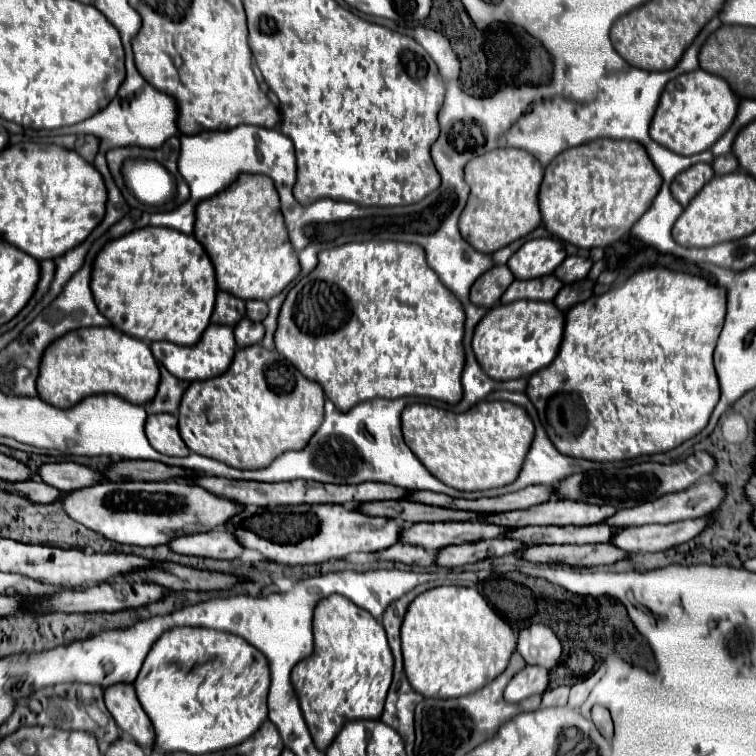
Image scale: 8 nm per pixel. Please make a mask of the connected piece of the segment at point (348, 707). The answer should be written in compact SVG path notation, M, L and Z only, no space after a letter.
M339 594L317 604L313 634L315 652L295 668L293 686L315 746L325 752L347 722L381 718L393 678L393 654L381 622Z

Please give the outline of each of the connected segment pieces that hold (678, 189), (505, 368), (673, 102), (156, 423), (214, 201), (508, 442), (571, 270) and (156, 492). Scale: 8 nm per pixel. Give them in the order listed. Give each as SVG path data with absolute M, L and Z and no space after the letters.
M695 164L691 168L687 168L685 172L681 172L677 176L677 180L673 180L673 196L683 204L687 206L693 196L715 176L711 164Z
M515 300L491 308L477 324L473 336L473 350L477 362L493 380L513 380L535 374L549 366L559 352L563 338L565 314L553 302Z
M705 70L681 74L667 84L653 116L649 134L659 144L665 144L665 148L683 156L705 152L733 124L739 102L739 96L735 96L729 82L725 82L721 76L709 74Z
M161 414L161 416L149 416L145 424L145 434L151 446L169 456L189 456L189 448L179 436L177 428L177 416L173 414Z
M241 174L231 188L203 200L197 206L195 238L213 260L219 290L231 292L241 300L267 302L281 294L301 272L281 214L279 194L269 176Z
M479 402L463 414L431 404L411 404L403 410L401 420L405 442L425 468L443 484L469 492L515 482L535 436L533 420L513 402Z
M567 256L567 258L563 260L563 264L555 270L555 276L557 276L561 282L571 284L571 282L577 282L577 280L587 278L591 266L593 266L593 260L591 260L591 258Z
M189 480L105 482L97 484L97 488L85 488L85 492L69 492L69 500L59 506L85 528L119 544L133 544L143 548L165 546L177 538L173 536L177 532L211 532L225 526L233 516L243 512L243 506L239 506L237 502L215 496L205 488L191 484Z

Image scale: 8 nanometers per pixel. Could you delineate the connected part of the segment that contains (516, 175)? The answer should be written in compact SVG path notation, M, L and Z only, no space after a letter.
M497 148L473 158L465 166L465 182L471 186L471 194L459 220L463 238L479 252L493 254L499 248L505 248L507 244L533 232L541 224L537 202L541 180L541 162L525 150Z

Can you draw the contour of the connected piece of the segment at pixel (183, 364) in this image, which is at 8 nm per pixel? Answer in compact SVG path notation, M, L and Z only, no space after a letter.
M209 324L209 328L203 332L201 340L195 346L175 346L171 342L153 342L151 350L153 350L153 356L169 372L173 372L173 376L177 376L179 380L195 382L195 380L209 380L209 378L221 376L231 366L237 344L235 344L235 336L233 336L233 328Z

